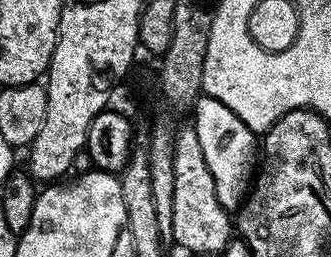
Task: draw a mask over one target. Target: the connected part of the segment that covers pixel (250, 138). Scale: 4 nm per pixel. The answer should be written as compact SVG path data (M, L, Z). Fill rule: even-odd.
M200 96L194 102L194 109L193 128L197 140L201 143L209 175L213 175L213 187L217 187L217 199L223 209L238 210L253 184L253 174L257 169L257 134L245 122L237 119L237 115L233 115L233 111L225 107L225 103L221 103L215 97Z

